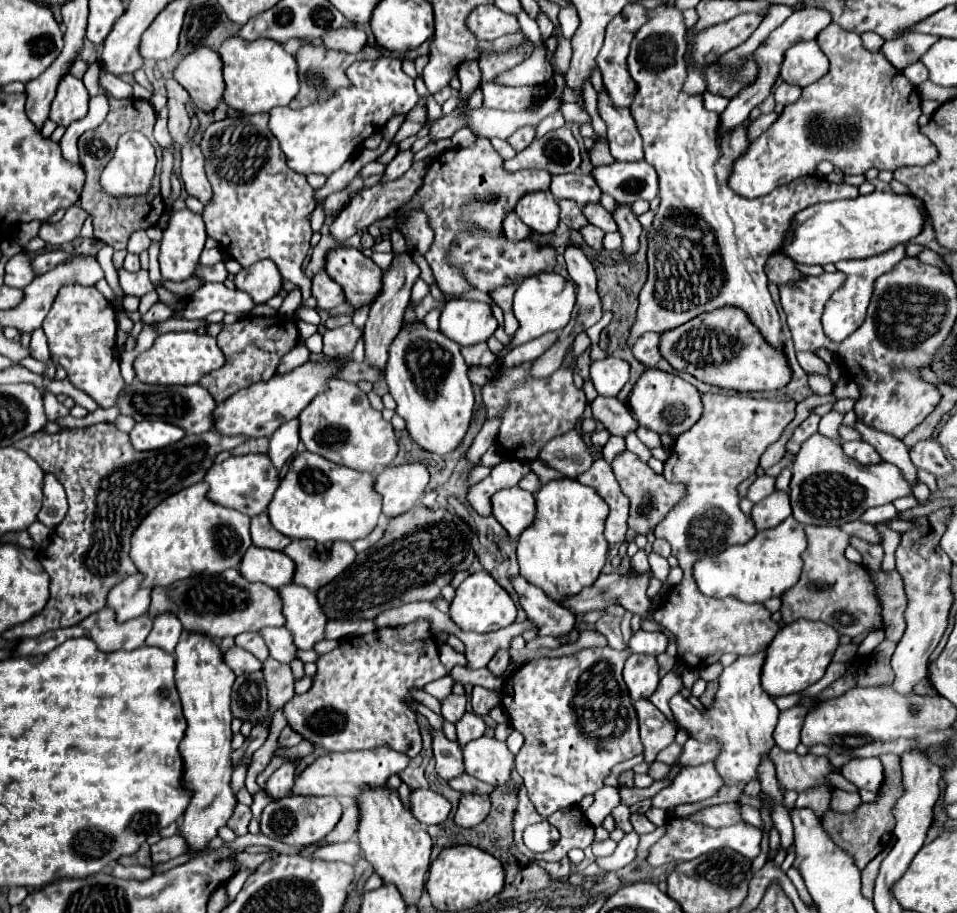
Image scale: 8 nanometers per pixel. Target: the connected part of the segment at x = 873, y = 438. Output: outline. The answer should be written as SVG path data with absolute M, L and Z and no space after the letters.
M857 422L857 432L861 432L861 436L863 436L865 442L869 442L871 446L875 446L875 450L881 454L883 460L893 462L897 468L901 468L901 472L905 474L905 478L911 484L915 484L915 480L917 480L917 468L909 460L909 448L901 440L889 438L889 436L885 436L881 432L875 432L875 430L867 428L865 424L861 426L859 422Z

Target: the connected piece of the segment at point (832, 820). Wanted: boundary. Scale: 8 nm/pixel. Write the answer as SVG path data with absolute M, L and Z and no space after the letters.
M883 754L881 756L883 768L885 768L885 788L881 788L879 800L875 804L861 804L855 812L851 814L839 814L839 812L827 812L823 816L823 824L825 830L829 832L829 836L833 836L833 842L845 850L847 854L851 854L855 858L855 864L863 870L891 840L893 828L895 828L895 818L891 814L891 806L895 804L895 800L901 796L903 786L901 786L901 766L899 766L899 758L893 754Z

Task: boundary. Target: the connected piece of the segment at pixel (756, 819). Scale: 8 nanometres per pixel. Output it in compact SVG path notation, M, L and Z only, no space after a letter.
M741 804L741 806L743 806L743 818L745 818L745 822L749 822L749 824L753 824L755 828L763 830L761 814L759 814L755 808L751 808L751 806L745 806L745 804Z

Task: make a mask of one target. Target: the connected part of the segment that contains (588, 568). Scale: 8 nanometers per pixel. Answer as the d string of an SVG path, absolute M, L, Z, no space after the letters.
M571 478L545 484L535 498L537 520L519 536L517 560L521 576L561 604L567 598L577 596L583 588L593 586L599 578L609 548L603 538L603 524L609 508L593 488Z

